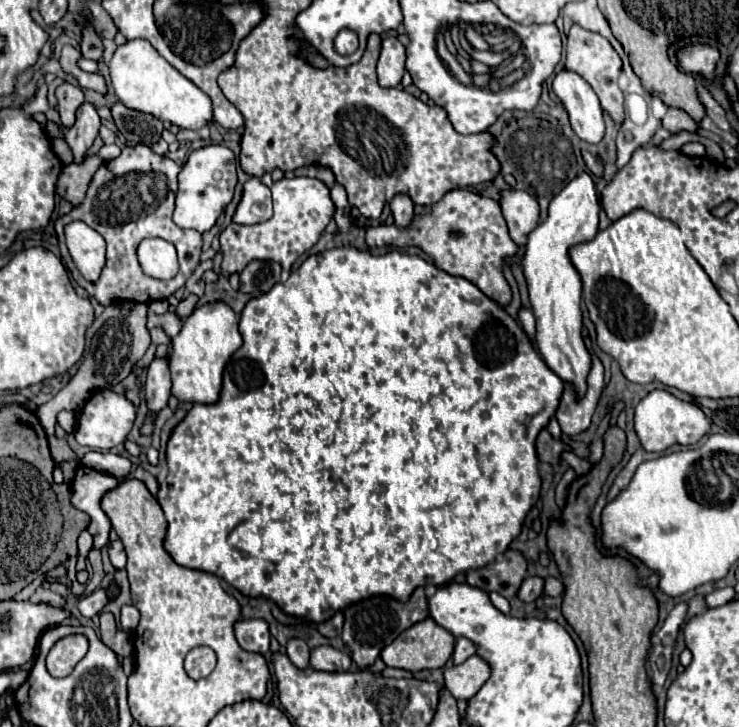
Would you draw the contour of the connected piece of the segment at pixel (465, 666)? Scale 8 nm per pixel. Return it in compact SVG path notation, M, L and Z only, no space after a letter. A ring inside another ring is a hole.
M478 655L468 657L460 665L444 669L446 689L454 695L454 699L464 699L464 701L474 697L488 677L490 677L490 667L486 667L486 663L478 659Z

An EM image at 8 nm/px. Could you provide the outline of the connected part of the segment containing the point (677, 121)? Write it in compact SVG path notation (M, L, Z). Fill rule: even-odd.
M674 107L668 109L666 117L662 119L662 125L670 133L678 133L678 131L690 131L690 133L694 133L698 129L698 123L690 115L686 115L682 109L674 109Z

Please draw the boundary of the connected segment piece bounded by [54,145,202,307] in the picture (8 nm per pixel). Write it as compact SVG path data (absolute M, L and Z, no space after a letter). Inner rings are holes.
M134 145L124 147L122 155L114 161L102 163L102 167L94 173L90 187L86 191L86 197L80 205L72 207L70 213L58 217L54 221L54 229L58 235L58 247L62 253L62 261L68 267L72 279L84 287L90 297L94 297L100 305L112 305L120 301L134 301L134 303L150 303L158 299L168 299L174 291L184 287L184 283L190 279L194 269L200 263L200 251L202 251L202 235L198 231L180 229L172 221L174 211L174 199L178 191L178 173L182 171L180 165L170 161L168 157L156 155L146 145ZM70 221L84 221L88 227L98 231L106 241L106 267L102 271L102 277L98 283L88 283L72 263L72 257L64 245L64 225ZM146 237L160 237L168 243L172 243L178 251L180 259L180 271L170 281L160 281L144 275L138 269L136 259L136 247Z

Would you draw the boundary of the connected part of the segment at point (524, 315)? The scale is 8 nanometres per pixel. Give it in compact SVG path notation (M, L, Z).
M522 307L522 309L518 311L518 319L520 319L520 323L522 323L524 331L530 335L530 339L534 339L534 325L536 325L536 321L534 321L532 311L530 311L530 309L526 309L526 307Z

